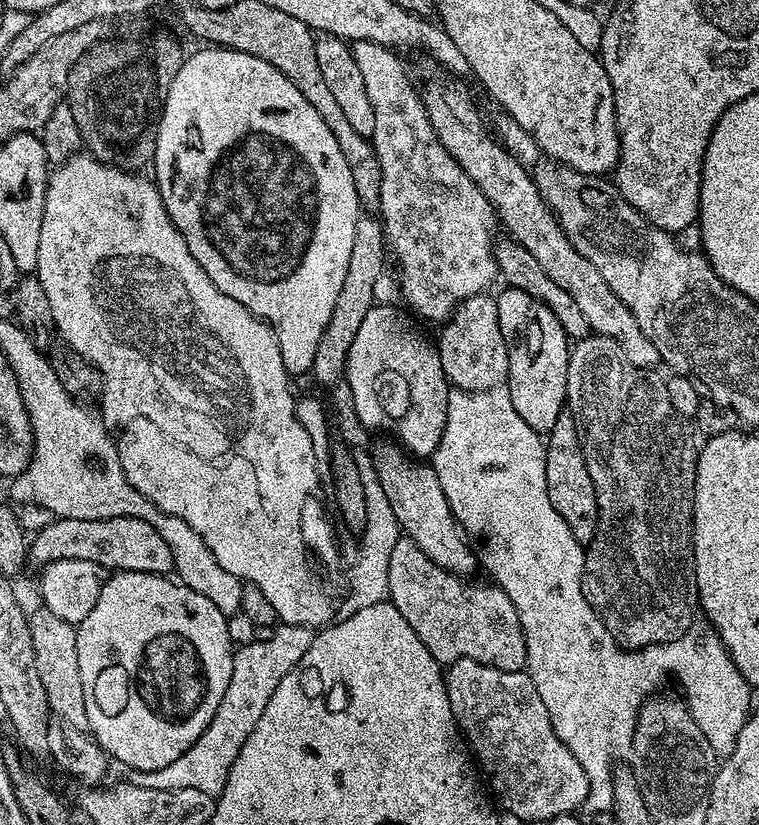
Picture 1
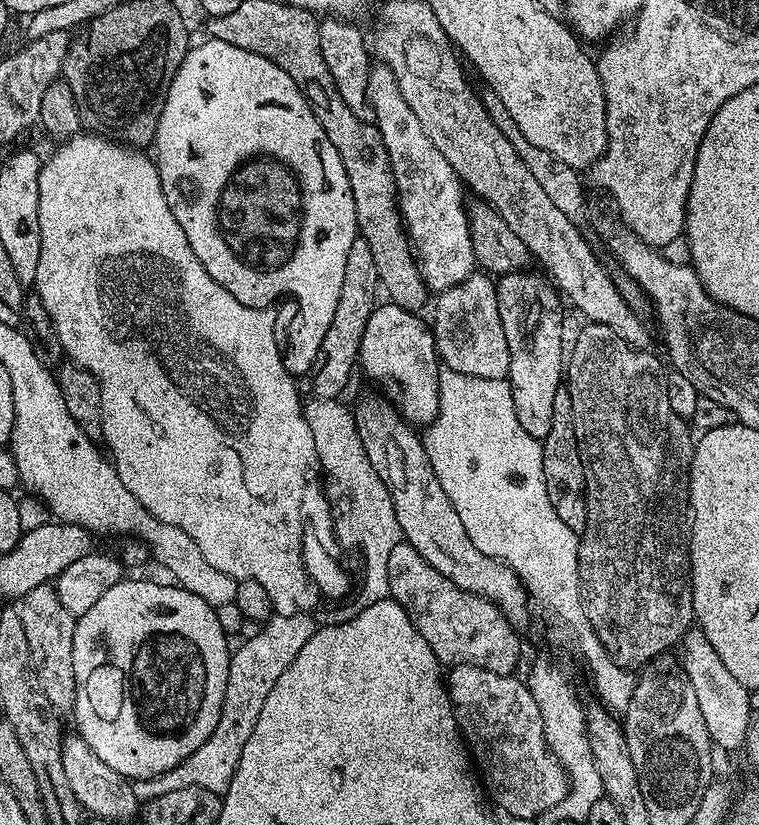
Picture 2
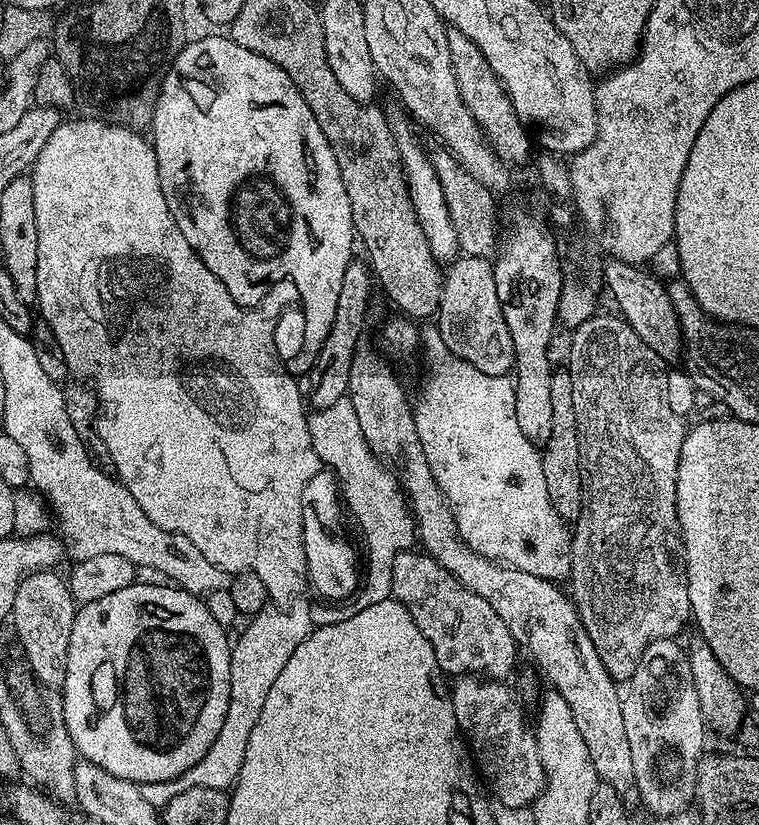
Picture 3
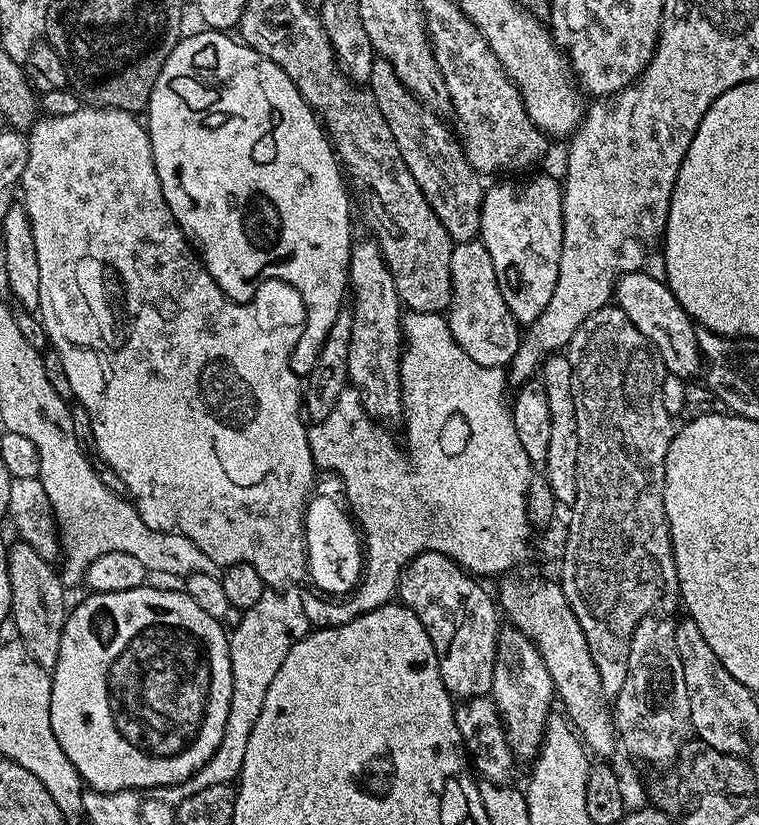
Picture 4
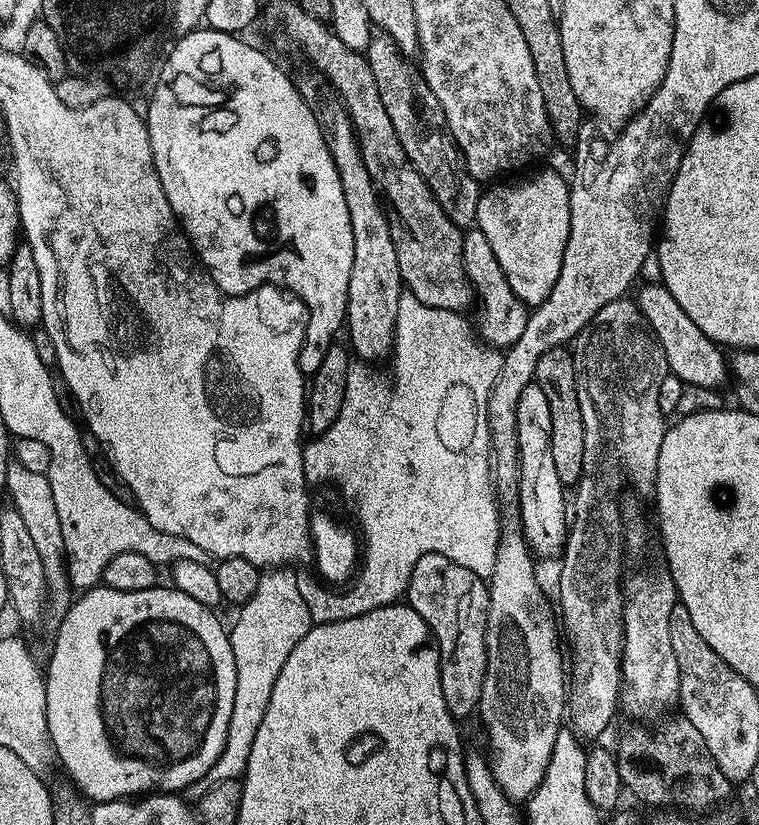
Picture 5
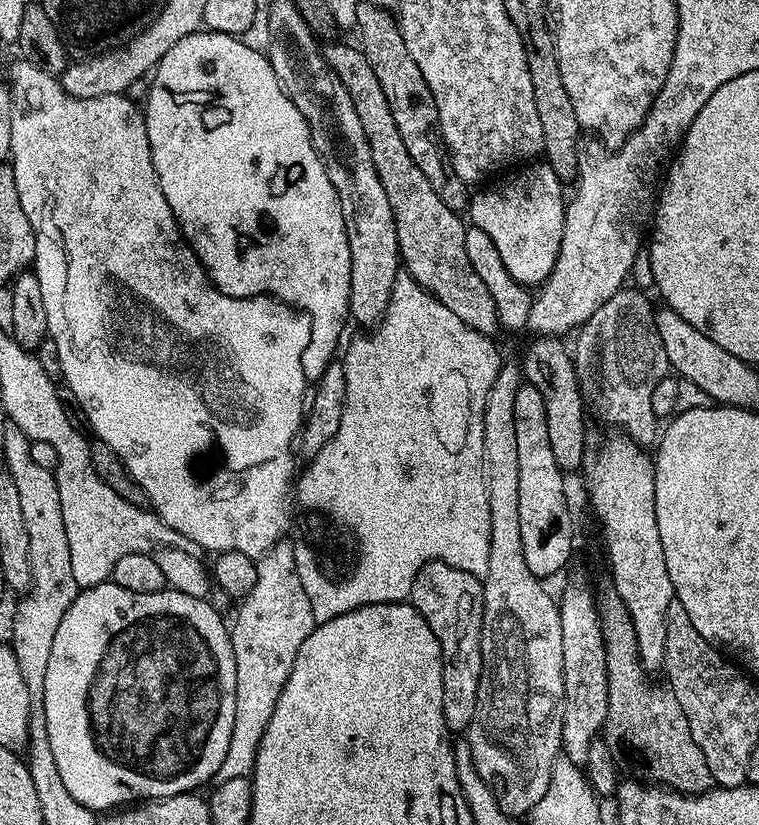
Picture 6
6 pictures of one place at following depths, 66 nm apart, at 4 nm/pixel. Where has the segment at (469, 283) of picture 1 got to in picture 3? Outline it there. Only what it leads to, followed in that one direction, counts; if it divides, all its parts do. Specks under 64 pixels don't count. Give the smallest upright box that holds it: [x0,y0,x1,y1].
[386,107,458,262]

